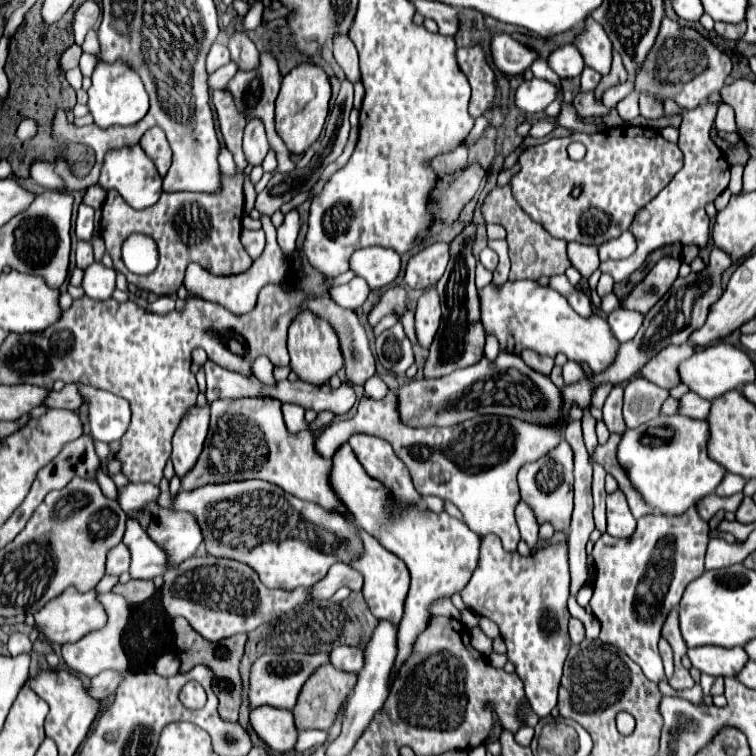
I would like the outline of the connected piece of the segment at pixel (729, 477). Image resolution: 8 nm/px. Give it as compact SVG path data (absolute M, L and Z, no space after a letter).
M726 472L724 480L722 480L722 482L720 482L720 486L716 488L716 494L718 494L718 496L732 496L732 494L736 494L736 492L742 492L744 484L746 484L746 480L744 480L744 478L740 478L740 476L736 476L736 474Z

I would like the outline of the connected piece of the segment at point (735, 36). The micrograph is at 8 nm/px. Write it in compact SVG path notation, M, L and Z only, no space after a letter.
M714 22L714 30L730 40L740 40L746 32L746 22L742 24L722 24L722 22Z

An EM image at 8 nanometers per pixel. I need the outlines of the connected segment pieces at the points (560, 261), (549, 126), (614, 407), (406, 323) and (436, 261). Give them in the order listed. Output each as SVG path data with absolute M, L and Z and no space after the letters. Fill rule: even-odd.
M510 184L494 186L494 190L490 194L486 194L484 200L480 202L480 210L482 210L484 222L502 224L508 232L506 240L510 246L510 260L512 260L510 280L526 280L526 278L538 280L540 276L556 276L556 274L564 274L564 270L570 266L568 256L566 256L566 242L560 238L552 238L544 230L544 226L536 224L528 214L524 214L520 204L516 204L516 198L512 196ZM526 244L530 244L530 248L534 248L534 254L522 254Z
M542 120L542 124L532 124L530 126L530 136L534 136L534 138L544 138L544 136L548 136L552 130L554 130L554 122L552 120Z
M616 384L610 390L610 394L604 402L604 408L602 408L602 412L604 412L602 420L604 420L606 428L610 432L620 432L620 434L624 434L624 430L626 430L626 424L622 420L622 392L624 392L624 386Z
M408 308L408 312L404 312L404 316L402 316L402 326L404 326L404 330L406 330L406 334L408 334L408 338L412 340L412 344L414 346L418 346L418 340L416 340L416 336L414 336L414 310L412 308Z
M434 242L410 258L406 266L404 282L410 288L418 288L418 290L434 286L442 278L448 260L450 260L450 244Z

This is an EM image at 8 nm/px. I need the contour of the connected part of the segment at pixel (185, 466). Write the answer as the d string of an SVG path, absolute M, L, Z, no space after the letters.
M192 406L182 416L172 438L172 454L170 454L170 460L178 476L184 476L196 464L208 434L208 420L210 420L208 406L204 408Z

